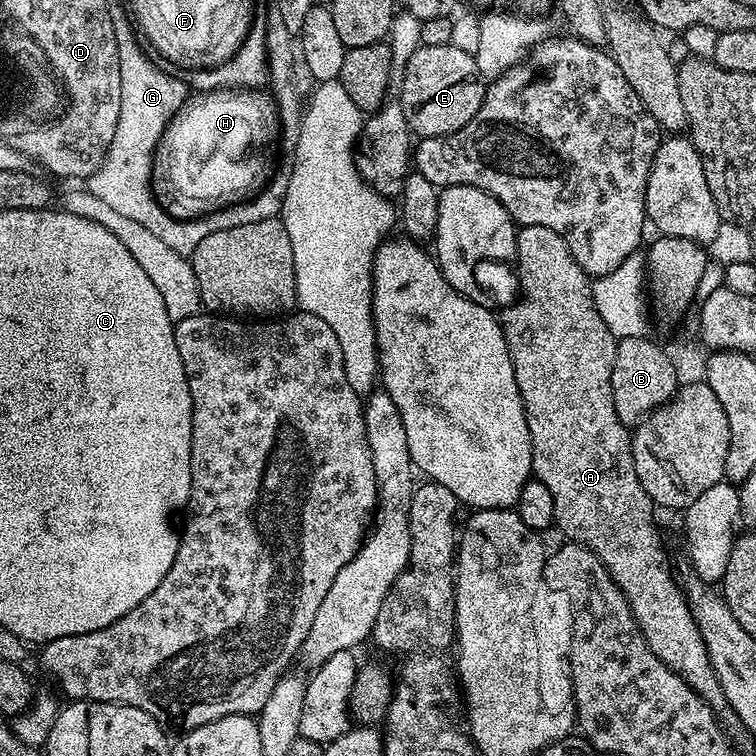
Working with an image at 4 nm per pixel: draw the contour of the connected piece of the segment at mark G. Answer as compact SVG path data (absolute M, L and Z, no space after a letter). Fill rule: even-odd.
M118 28L114 34L114 42L118 42L118 74L122 74L122 106L118 114L118 126L114 132L112 145L104 156L100 168L94 175L87 177L86 187L90 194L102 198L117 214L123 214L146 230L151 230L161 242L167 242L178 254L191 257L193 250L206 238L206 234L214 234L218 230L234 230L234 226L250 226L250 222L266 222L277 219L286 198L286 186L290 186L292 161L296 158L300 118L302 115L302 96L299 91L286 102L286 108L279 108L280 127L282 129L282 156L278 171L269 179L268 185L256 193L250 200L240 204L231 204L217 212L201 216L199 220L176 220L166 214L152 197L152 155L156 153L158 142L167 130L172 116L184 105L190 90L182 90L183 84L167 80L162 70L152 69L147 60L141 58L138 48L142 45L137 29Z

